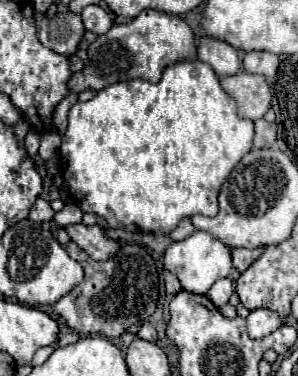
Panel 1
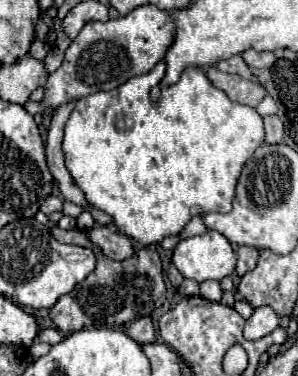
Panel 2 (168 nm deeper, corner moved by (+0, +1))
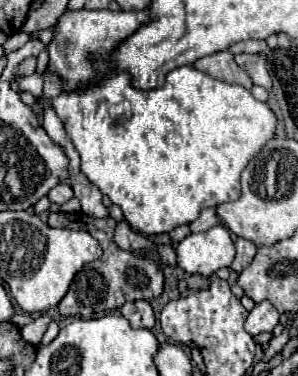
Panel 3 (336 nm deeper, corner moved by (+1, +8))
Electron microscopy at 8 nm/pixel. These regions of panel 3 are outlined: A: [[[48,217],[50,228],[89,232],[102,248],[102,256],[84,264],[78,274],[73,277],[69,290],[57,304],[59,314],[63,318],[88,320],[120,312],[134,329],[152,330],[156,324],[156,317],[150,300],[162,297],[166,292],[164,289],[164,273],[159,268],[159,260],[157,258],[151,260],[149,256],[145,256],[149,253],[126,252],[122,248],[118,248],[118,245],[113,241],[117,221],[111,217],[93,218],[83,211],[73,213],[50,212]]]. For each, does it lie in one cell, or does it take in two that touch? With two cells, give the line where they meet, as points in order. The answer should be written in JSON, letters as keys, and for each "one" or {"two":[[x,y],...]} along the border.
{"A":{"two":[[149,301],[146,299],[127,301],[119,311]]}}

